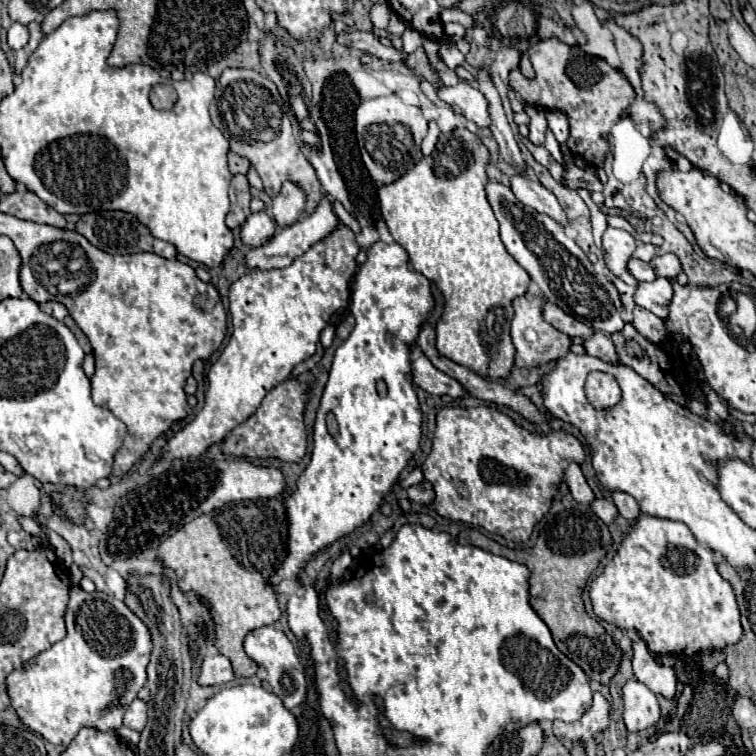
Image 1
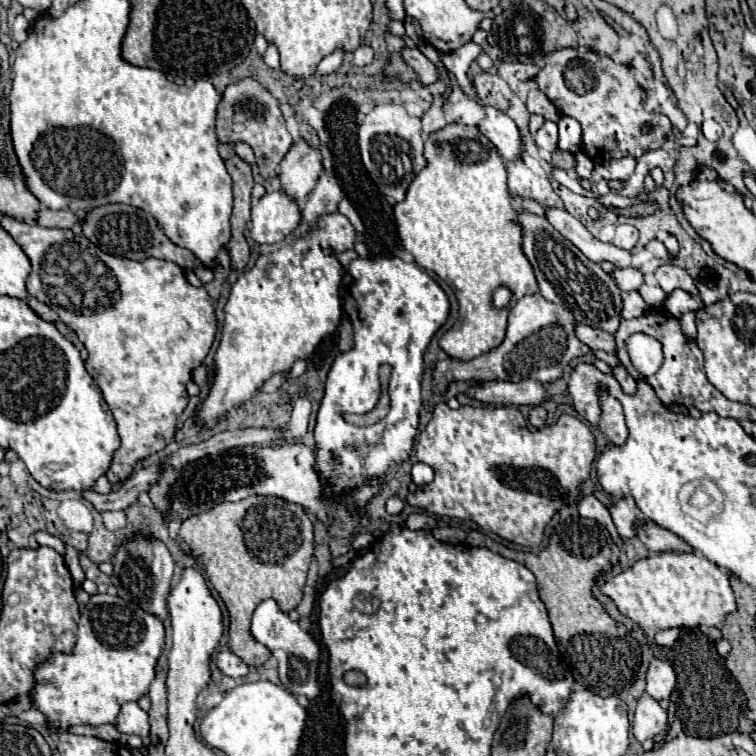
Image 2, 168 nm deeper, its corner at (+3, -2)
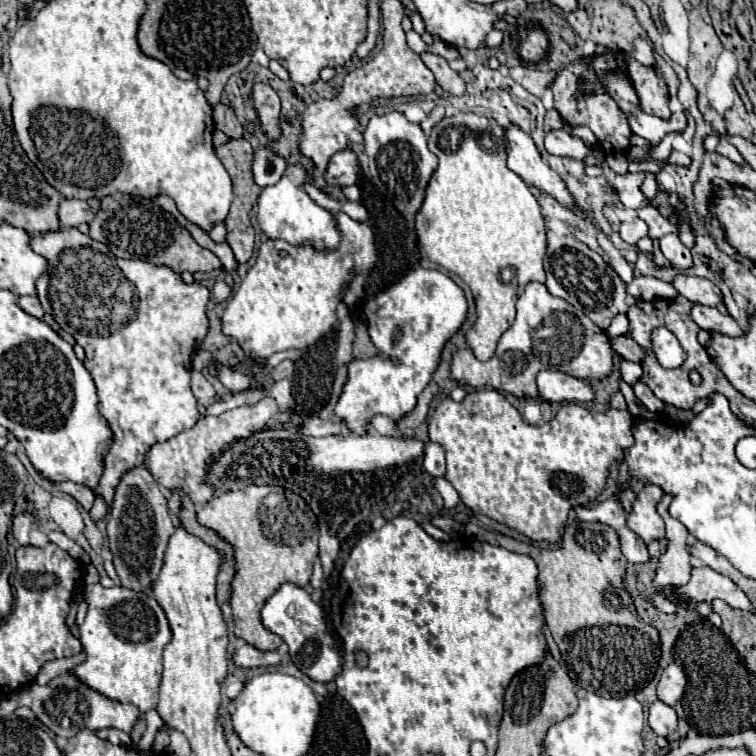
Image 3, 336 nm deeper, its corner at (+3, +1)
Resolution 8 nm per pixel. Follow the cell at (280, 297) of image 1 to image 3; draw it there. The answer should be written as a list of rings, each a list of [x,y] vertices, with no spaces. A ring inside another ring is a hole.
[[[344,212],[334,216],[336,228],[340,230],[340,246],[334,250],[318,250],[314,246],[302,244],[292,246],[284,240],[266,240],[262,242],[254,266],[248,270],[240,288],[230,298],[224,316],[222,316],[222,334],[236,340],[238,346],[246,352],[248,358],[264,360],[276,352],[284,350],[302,350],[316,344],[332,326],[336,324],[336,304],[338,292],[358,270],[370,270],[376,262],[376,244],[374,232],[368,224],[348,218]]]

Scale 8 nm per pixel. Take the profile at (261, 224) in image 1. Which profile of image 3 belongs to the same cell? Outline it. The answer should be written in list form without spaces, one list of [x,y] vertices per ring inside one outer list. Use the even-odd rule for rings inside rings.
[[[288,166],[284,176],[274,184],[262,188],[258,196],[258,226],[268,238],[280,238],[290,244],[312,244],[316,248],[336,248],[340,234],[334,226],[334,216],[314,204],[304,192],[306,172],[300,166]]]

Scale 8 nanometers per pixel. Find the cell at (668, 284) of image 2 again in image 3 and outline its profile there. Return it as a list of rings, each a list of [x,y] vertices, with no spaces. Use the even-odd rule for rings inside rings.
[[[676,274],[672,286],[678,290],[680,296],[688,298],[690,302],[722,308],[722,292],[706,278],[688,276],[688,274]]]

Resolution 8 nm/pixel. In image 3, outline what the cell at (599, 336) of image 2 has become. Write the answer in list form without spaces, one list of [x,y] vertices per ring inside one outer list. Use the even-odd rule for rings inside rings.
[[[608,336],[608,344],[612,346],[612,350],[614,350],[616,354],[620,354],[620,356],[626,358],[626,360],[640,362],[642,356],[644,356],[642,348],[640,348],[632,338],[628,338],[628,336],[616,336],[616,338],[610,338],[610,336]]]

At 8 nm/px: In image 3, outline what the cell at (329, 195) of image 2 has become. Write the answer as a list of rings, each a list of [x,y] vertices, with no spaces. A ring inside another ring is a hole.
[[[336,152],[326,170],[326,182],[330,186],[352,186],[358,178],[358,156],[354,152]]]

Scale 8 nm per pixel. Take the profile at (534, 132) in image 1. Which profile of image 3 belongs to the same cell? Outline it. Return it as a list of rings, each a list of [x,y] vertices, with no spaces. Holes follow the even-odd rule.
[[[566,130],[546,132],[544,146],[554,156],[570,156],[574,160],[584,160],[590,154],[590,148],[582,140],[572,138]]]

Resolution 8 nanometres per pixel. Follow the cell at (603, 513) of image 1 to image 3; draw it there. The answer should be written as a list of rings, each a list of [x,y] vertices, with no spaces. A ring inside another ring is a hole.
[[[644,486],[632,502],[632,512],[626,518],[626,526],[636,532],[644,542],[664,538],[664,520],[656,512],[656,504],[662,498],[660,486]]]

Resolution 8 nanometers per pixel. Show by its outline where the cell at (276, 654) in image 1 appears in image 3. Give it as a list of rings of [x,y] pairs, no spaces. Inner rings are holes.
[[[282,584],[280,590],[276,590],[262,606],[260,610],[262,626],[276,636],[280,636],[288,644],[288,652],[296,668],[312,678],[314,682],[328,684],[336,678],[340,672],[340,652],[336,646],[336,640],[326,628],[322,610],[316,602],[312,602],[310,594],[304,588],[298,588],[294,584]]]

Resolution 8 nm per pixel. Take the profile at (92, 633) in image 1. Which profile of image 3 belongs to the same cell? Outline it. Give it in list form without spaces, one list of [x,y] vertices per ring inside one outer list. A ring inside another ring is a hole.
[[[92,584],[84,588],[84,596],[88,596],[88,614],[80,626],[80,642],[86,660],[70,672],[88,688],[94,688],[114,702],[136,704],[142,714],[156,708],[162,680],[162,650],[172,638],[164,610],[152,594],[134,592],[122,586],[104,588]]]

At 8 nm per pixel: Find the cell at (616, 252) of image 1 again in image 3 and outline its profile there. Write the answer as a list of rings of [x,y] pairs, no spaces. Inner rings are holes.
[[[636,218],[634,222],[624,222],[624,224],[620,224],[620,230],[618,230],[618,232],[620,232],[620,238],[622,238],[624,242],[636,246],[636,242],[648,234],[648,226],[646,226],[644,220]]]

